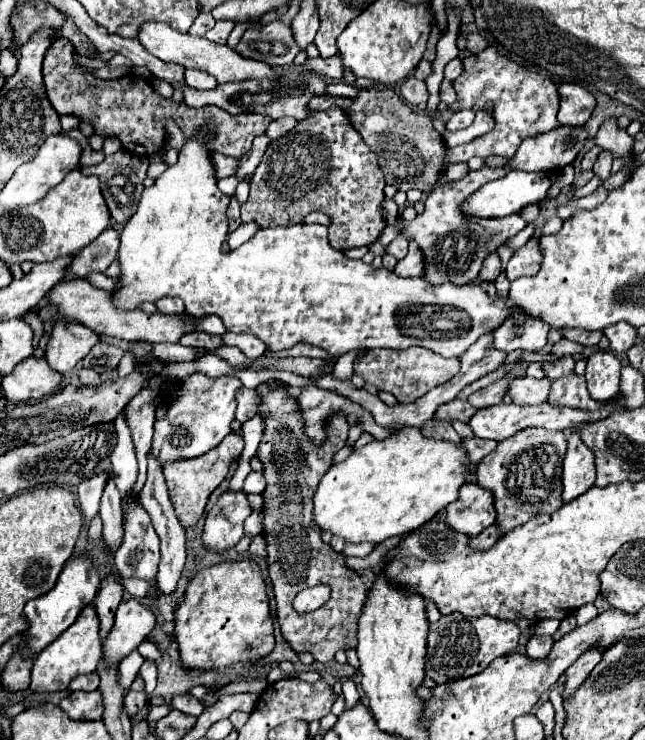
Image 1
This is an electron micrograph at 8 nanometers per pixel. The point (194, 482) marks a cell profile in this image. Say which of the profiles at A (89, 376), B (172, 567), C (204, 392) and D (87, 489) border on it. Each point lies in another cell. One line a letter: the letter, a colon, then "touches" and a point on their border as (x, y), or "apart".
A: apart
B: touches (170, 499)
C: touches (201, 454)
D: apart

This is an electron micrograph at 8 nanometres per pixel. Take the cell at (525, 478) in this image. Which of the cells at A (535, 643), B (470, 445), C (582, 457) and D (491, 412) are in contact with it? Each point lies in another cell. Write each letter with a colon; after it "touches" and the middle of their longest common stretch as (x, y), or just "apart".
A: apart
B: touches (487, 454)
C: touches (562, 469)
D: touches (533, 427)

